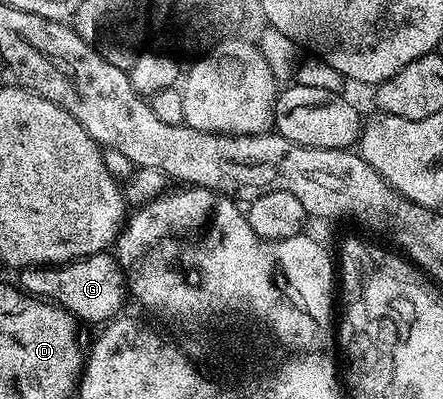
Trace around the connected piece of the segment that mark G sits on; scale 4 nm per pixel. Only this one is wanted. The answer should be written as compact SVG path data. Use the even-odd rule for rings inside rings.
M110 253L87 255L84 259L75 259L73 263L28 267L21 275L20 286L26 294L57 303L83 324L102 325L115 318L121 312L118 310L122 307L122 298L128 295L122 267Z

